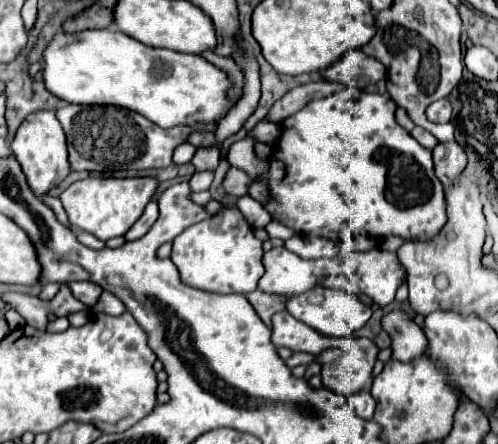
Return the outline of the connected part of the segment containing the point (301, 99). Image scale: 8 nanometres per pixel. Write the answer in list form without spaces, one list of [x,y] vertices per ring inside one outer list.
[[[320,80],[320,82],[310,82],[310,84],[304,84],[304,86],[298,86],[294,90],[290,90],[282,100],[278,100],[268,118],[276,124],[284,122],[288,116],[296,114],[300,108],[304,108],[308,102],[312,100],[318,100],[318,98],[324,98],[324,96],[330,96],[338,90],[342,90],[344,86],[338,84],[338,82],[328,82],[328,80]]]

